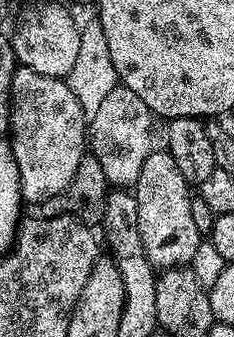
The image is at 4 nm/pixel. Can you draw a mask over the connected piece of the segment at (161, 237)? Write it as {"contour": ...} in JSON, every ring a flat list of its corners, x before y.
{"contour":[[168,149,150,150,147,160,143,160,143,169,139,171,135,193,139,204,139,236,143,236,143,248,147,248,147,256,154,268,170,270,173,266,190,265,203,241,191,216,193,198,189,190,190,182,183,172,179,172,179,164,175,164]]}

